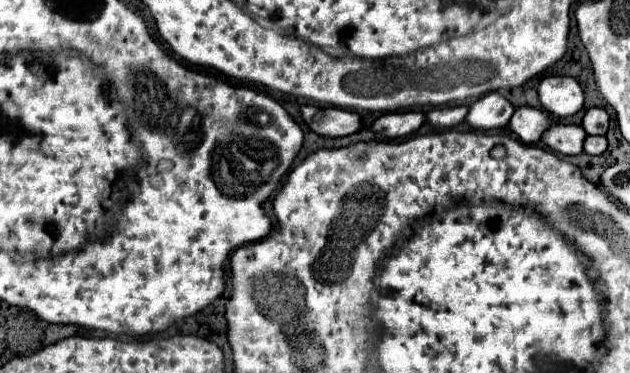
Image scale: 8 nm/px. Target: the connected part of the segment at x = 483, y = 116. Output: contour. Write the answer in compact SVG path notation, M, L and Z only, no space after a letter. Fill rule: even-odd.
M487 93L481 99L477 99L467 115L467 121L473 129L495 129L495 127L507 127L515 107L499 93Z

